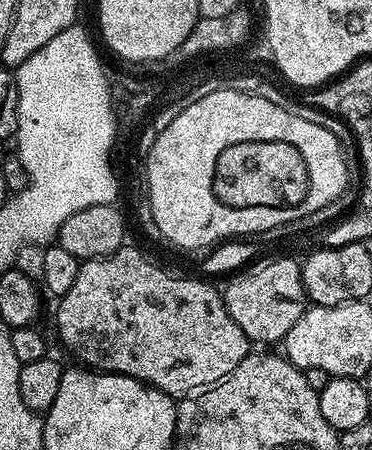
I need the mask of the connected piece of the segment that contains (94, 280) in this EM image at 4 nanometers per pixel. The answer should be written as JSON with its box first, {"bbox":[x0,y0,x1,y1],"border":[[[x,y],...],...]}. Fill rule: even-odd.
{"bbox":[56,245,251,401],"border":[[[126,245],[121,247],[115,253],[111,253],[105,259],[86,259],[79,269],[79,277],[75,277],[71,289],[67,289],[65,295],[56,300],[57,303],[57,335],[61,338],[61,343],[74,355],[78,364],[95,371],[104,371],[115,375],[129,375],[132,379],[138,379],[141,383],[147,383],[149,386],[167,393],[174,401],[186,399],[188,395],[196,395],[198,391],[204,391],[206,387],[213,387],[221,379],[225,379],[243,361],[251,354],[251,340],[231,321],[231,313],[227,313],[225,300],[222,292],[217,291],[204,278],[201,279],[176,279],[173,275],[165,275],[161,267],[156,267],[153,263],[145,260],[145,255],[137,247]]]}

